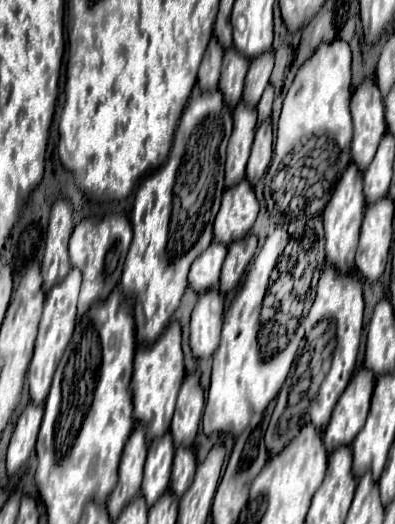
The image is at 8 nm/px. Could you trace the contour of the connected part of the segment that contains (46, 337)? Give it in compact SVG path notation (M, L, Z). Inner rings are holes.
M73 268L67 278L63 282L59 282L45 298L45 308L43 308L43 316L41 316L41 324L39 324L39 334L37 334L37 342L35 342L35 354L27 372L27 380L29 380L29 394L31 394L31 402L33 404L43 404L47 398L47 392L51 388L51 380L55 374L55 368L67 348L67 344L71 342L71 336L75 332L75 324L77 324L77 296L79 296L79 288L81 288L81 272L77 268Z

